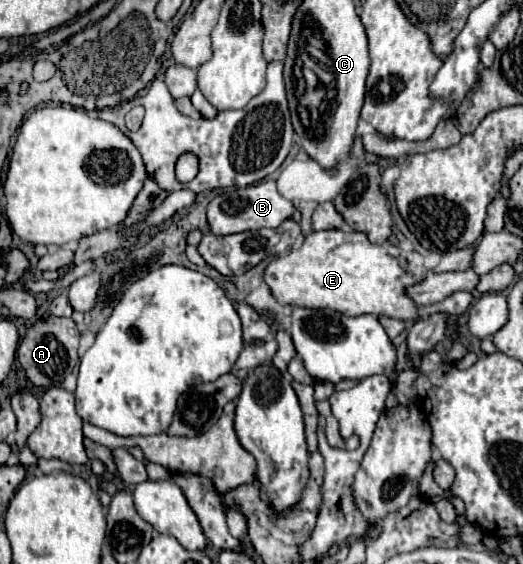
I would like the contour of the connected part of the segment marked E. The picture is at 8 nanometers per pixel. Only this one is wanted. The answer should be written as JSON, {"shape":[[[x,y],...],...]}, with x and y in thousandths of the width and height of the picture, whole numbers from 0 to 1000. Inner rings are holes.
{"shape":[[[675,408],[595,411],[572,440],[530,454],[511,468],[503,496],[537,543],[629,546],[663,560],[717,557],[763,567],[797,567],[793,539],[774,525],[774,511],[813,493],[809,454],[801,447],[771,450],[759,436],[709,433],[698,415]]]}

